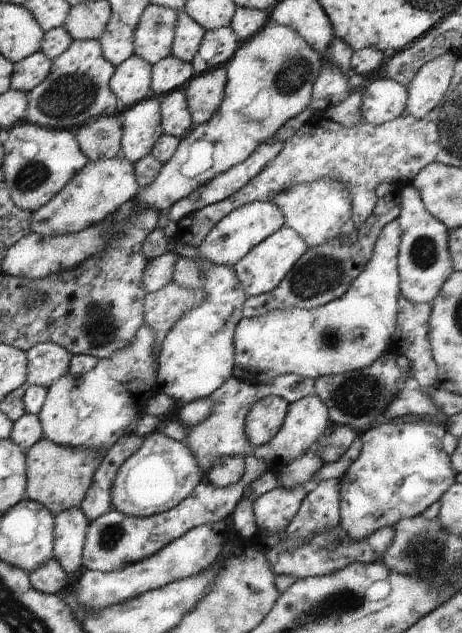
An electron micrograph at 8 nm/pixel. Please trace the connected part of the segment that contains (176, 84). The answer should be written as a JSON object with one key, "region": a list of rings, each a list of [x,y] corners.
{"region":[[[168,56],[152,65],[152,90],[158,97],[160,94],[183,89],[183,86],[195,76],[191,63],[179,60],[176,56]]]}

